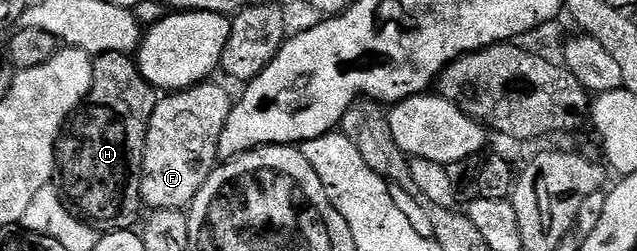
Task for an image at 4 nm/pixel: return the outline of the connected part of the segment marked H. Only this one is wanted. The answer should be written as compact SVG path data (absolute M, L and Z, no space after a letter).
M109 51L94 59L88 103L102 111L79 109L67 122L58 140L56 179L67 204L99 232L129 231L139 226L138 218L144 212L142 158L146 156L146 134L159 98L159 92L142 76L137 62L127 52Z

